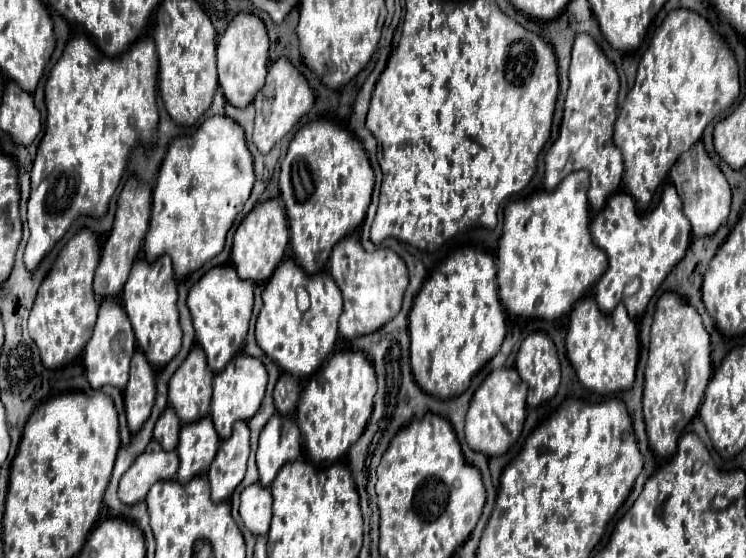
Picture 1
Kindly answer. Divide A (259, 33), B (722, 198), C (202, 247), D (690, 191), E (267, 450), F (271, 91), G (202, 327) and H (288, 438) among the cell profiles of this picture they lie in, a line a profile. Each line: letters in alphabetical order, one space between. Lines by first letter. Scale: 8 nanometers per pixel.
A
B D
C
E H
F
G

